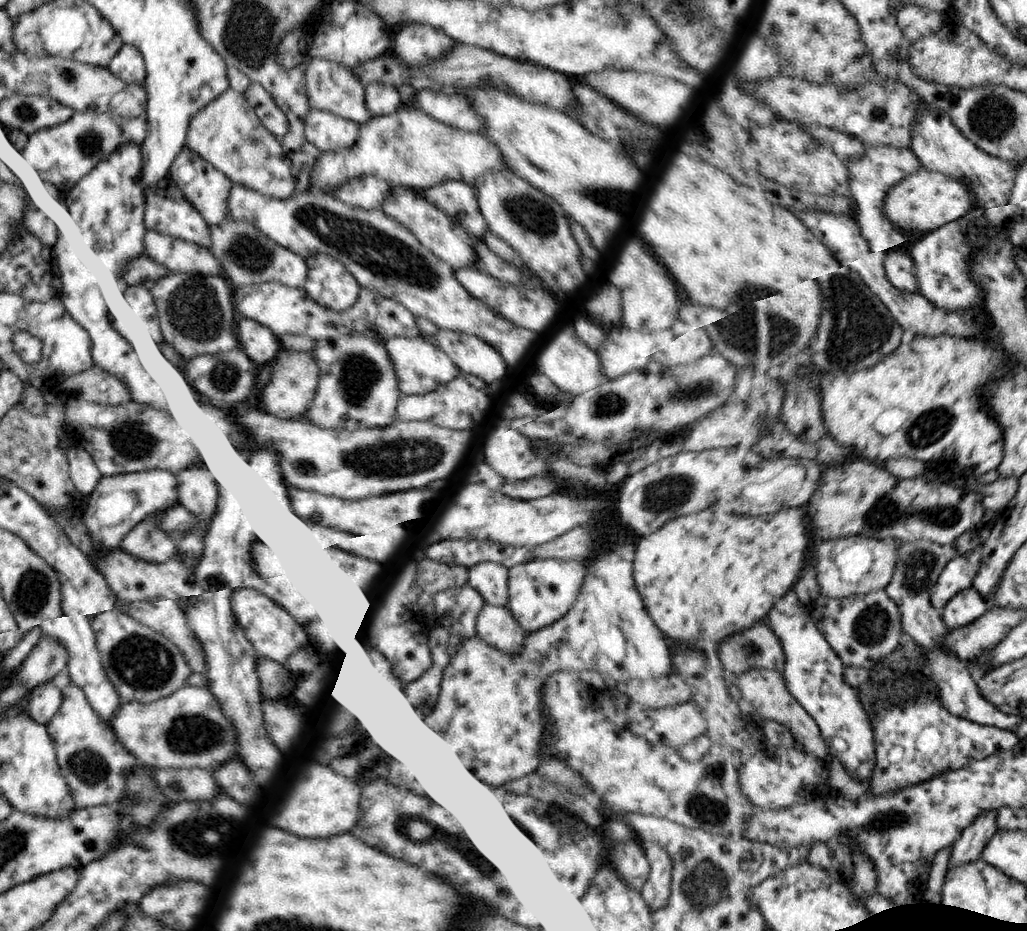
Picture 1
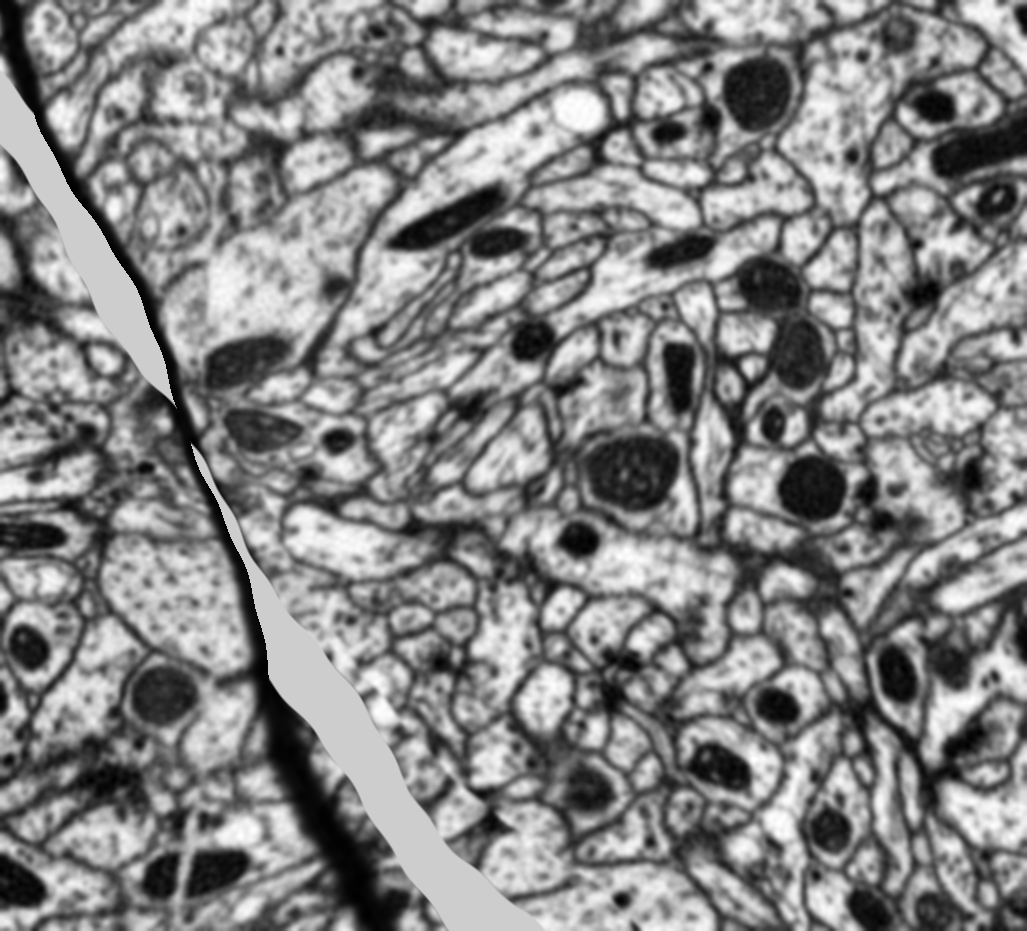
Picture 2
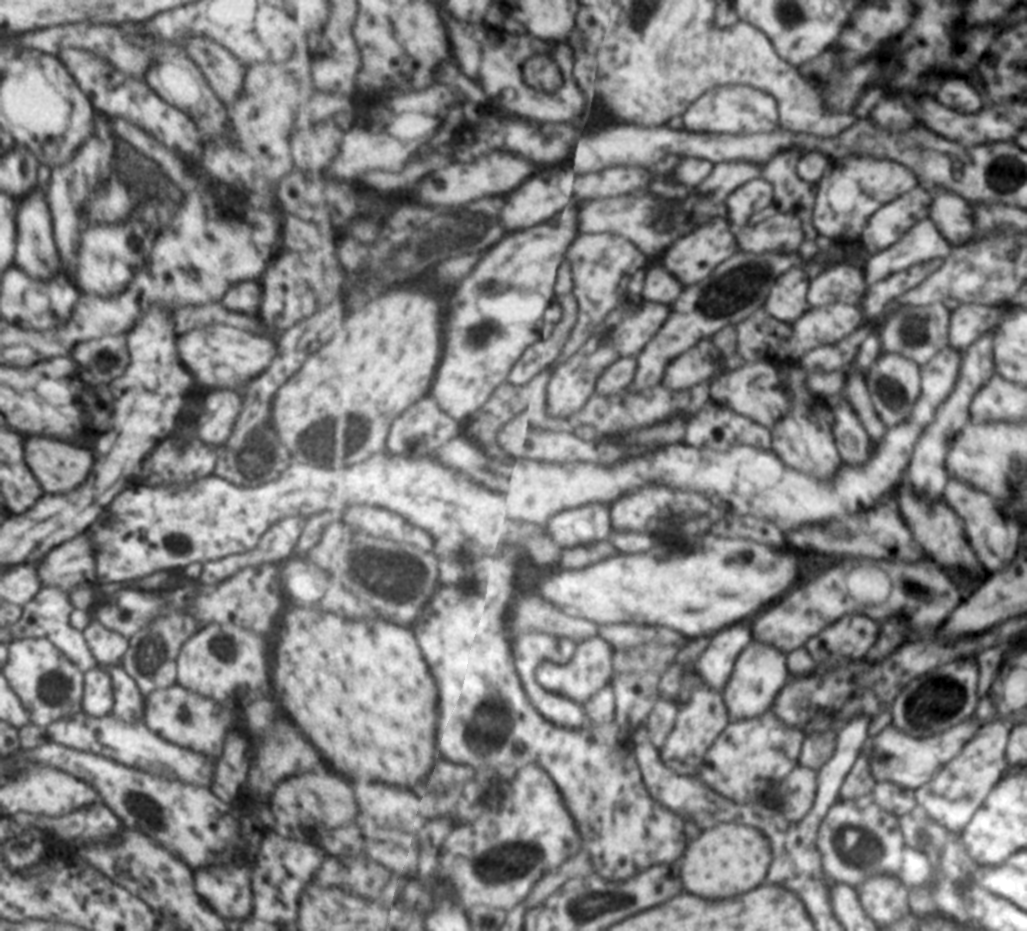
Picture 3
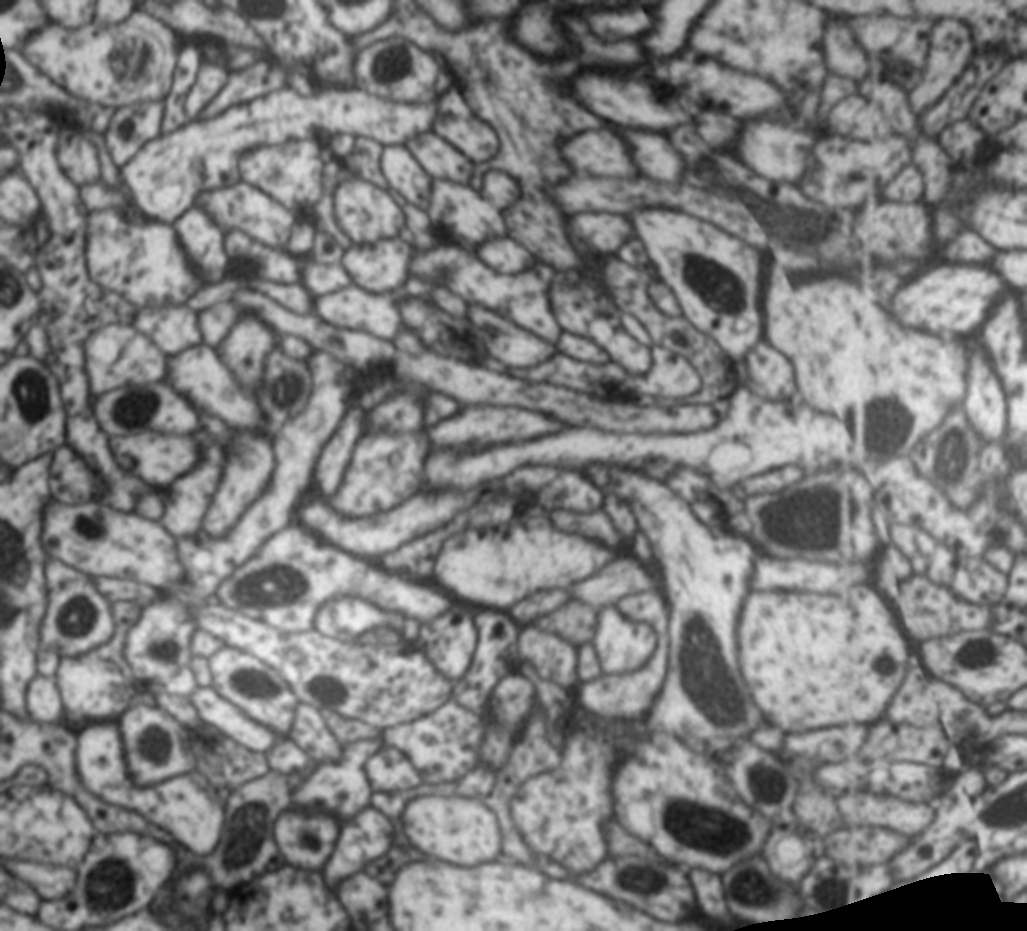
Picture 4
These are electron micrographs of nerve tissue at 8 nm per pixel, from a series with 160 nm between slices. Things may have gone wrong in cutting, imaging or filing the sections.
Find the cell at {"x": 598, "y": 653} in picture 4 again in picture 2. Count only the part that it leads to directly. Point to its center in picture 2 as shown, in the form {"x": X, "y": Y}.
{"x": 406, "y": 619}

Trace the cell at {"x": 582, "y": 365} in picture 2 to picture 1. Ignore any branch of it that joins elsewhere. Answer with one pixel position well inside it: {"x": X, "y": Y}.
{"x": 470, "y": 355}

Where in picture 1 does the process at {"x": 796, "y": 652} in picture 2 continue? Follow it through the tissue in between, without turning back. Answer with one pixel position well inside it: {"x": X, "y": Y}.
{"x": 145, "y": 541}

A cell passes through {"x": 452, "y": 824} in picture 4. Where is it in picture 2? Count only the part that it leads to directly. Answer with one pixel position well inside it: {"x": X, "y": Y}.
{"x": 537, "y": 859}

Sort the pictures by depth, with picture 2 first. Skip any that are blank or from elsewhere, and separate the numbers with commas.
2, 1, 3, 4

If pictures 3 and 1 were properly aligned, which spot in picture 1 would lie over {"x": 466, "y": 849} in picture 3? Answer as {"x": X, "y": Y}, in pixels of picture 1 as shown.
{"x": 645, "y": 753}

